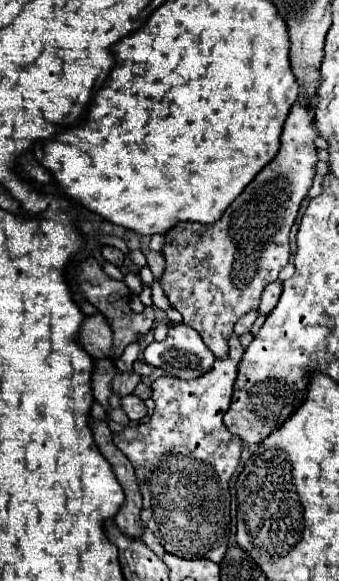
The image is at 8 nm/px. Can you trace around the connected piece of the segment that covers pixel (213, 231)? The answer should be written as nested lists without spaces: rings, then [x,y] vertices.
[[[300,98],[294,102],[282,132],[282,146],[276,158],[264,166],[256,178],[246,186],[246,190],[226,208],[222,218],[214,224],[200,222],[180,222],[166,232],[166,242],[162,248],[166,270],[158,280],[162,290],[166,292],[170,304],[184,316],[184,324],[198,330],[206,346],[216,354],[218,360],[228,358],[228,338],[234,332],[234,324],[248,312],[258,310],[262,290],[278,278],[278,272],[288,264],[290,244],[288,234],[298,214],[300,202],[306,198],[306,190],[312,184],[318,164],[318,148],[316,138],[320,138],[320,130],[314,118],[314,106]]]

